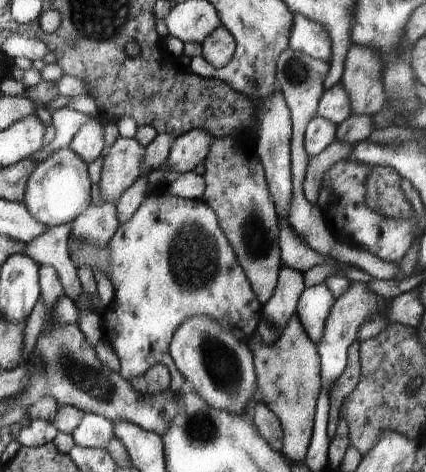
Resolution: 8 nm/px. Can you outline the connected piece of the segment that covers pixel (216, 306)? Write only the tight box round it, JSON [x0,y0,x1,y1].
[98,168,263,394]

